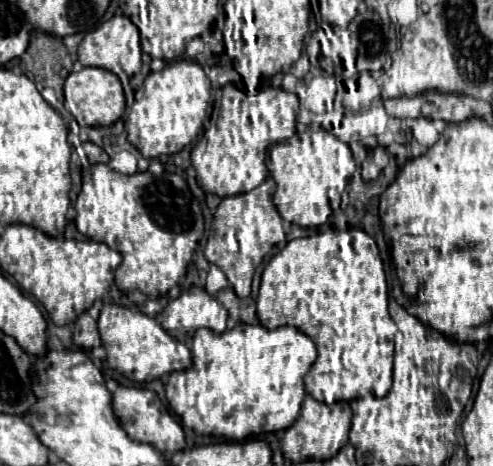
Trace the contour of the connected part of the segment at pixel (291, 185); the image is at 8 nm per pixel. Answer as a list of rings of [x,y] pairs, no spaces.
[[[299,123],[293,138],[275,144],[269,152],[269,174],[277,182],[277,190],[273,194],[273,202],[283,216],[283,220],[299,224],[299,226],[321,226],[333,214],[331,204],[341,204],[341,195],[348,183],[348,177],[355,171],[356,165],[351,156],[351,162],[317,162],[313,156],[313,146],[309,138],[313,134],[331,134],[319,132],[324,130],[317,124],[305,125]]]

